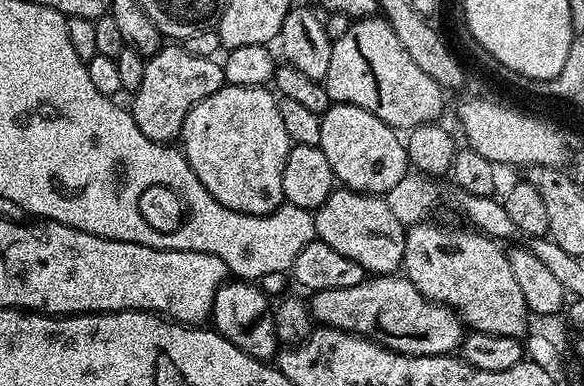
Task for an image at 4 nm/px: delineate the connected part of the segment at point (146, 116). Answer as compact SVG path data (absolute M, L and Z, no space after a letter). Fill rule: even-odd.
M164 45L146 60L145 77L141 77L141 85L133 92L135 100L129 103L129 110L133 121L137 121L137 129L149 141L170 144L180 138L189 109L220 91L226 83L222 62L193 57L182 45Z

